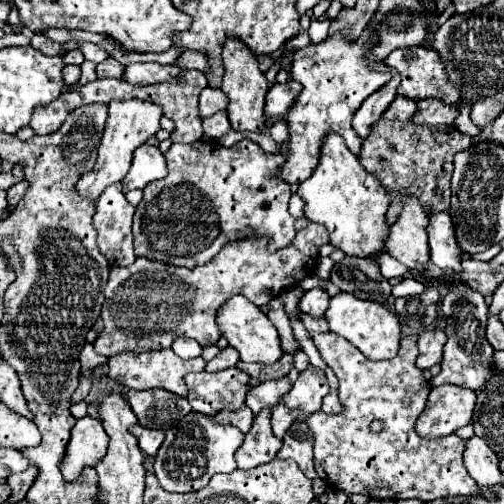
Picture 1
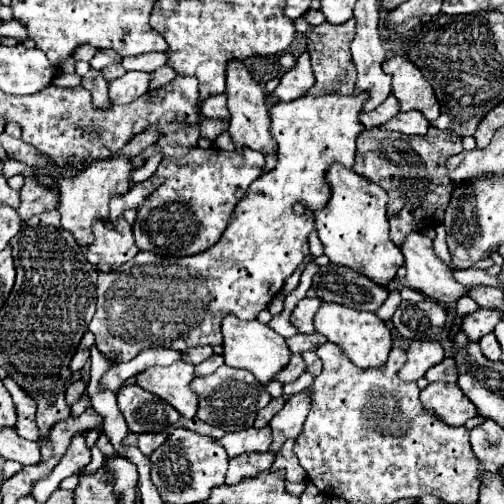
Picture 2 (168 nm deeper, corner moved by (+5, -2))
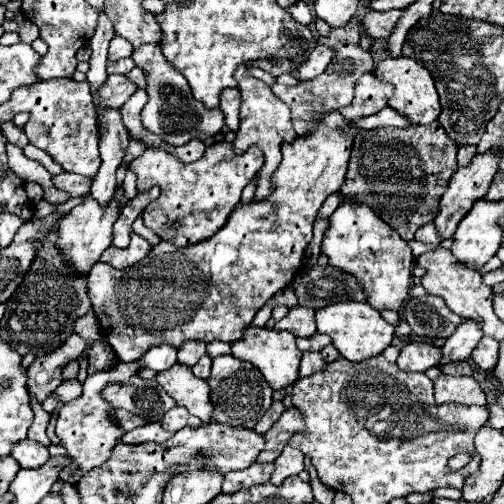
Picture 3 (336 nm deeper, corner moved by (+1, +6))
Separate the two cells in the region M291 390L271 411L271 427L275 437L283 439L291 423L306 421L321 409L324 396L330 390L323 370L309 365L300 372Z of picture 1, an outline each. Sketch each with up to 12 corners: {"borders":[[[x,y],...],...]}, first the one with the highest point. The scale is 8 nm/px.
{"borders":[[[309,365],[282,399],[298,423],[321,409],[330,390],[324,371]],[[279,402],[271,411],[275,437],[283,439],[299,411]]]}

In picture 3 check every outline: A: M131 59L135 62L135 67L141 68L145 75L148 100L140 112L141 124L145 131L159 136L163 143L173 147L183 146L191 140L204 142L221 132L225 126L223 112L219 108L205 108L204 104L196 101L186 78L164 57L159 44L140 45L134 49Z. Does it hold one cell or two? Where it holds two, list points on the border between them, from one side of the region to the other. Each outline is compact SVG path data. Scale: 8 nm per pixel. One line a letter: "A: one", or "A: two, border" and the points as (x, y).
A: one

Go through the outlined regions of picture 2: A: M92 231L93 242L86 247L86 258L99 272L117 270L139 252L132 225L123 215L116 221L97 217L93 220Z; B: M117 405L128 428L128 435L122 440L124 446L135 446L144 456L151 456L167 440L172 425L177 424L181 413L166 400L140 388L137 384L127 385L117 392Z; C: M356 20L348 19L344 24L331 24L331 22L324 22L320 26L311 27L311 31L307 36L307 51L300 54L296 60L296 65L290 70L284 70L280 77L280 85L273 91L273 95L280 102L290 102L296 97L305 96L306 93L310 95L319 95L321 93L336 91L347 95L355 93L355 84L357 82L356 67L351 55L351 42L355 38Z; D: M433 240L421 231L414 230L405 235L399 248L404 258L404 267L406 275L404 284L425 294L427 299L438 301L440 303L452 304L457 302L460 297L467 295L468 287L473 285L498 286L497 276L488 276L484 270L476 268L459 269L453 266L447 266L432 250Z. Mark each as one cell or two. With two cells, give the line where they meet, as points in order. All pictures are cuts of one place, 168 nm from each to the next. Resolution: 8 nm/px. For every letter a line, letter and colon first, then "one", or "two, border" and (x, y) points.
A: one
B: two, border (128, 431), (149, 432), (169, 431)
C: two, border (306, 51), (309, 53), (310, 66), (314, 76), (313, 85), (306, 92)
D: two, border (452, 266), (450, 268), (451, 275), (467, 287)

